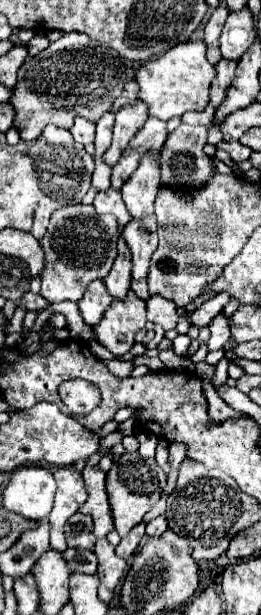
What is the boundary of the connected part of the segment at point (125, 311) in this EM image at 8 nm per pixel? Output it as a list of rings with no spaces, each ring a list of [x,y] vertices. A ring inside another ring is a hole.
[[[132,290],[126,300],[112,300],[104,312],[102,322],[94,326],[96,338],[114,354],[122,356],[134,346],[134,336],[146,324],[146,302],[140,300]]]

